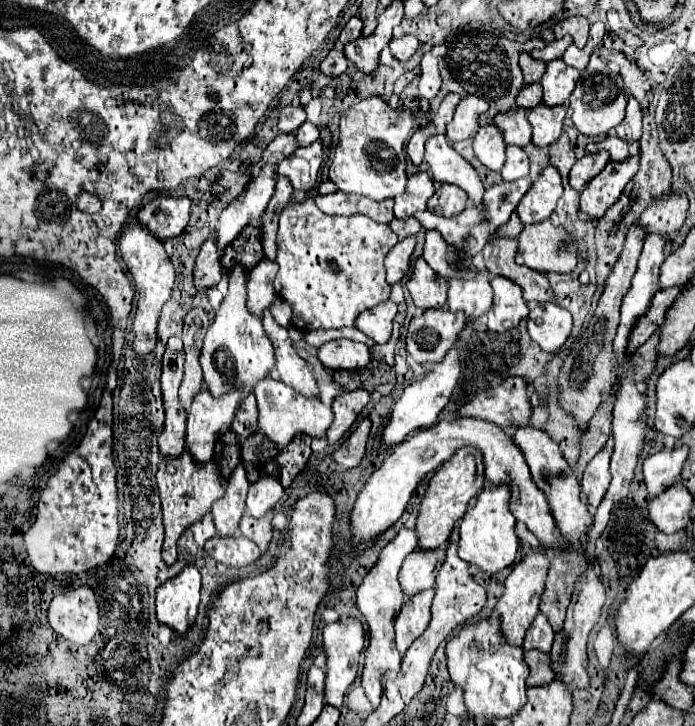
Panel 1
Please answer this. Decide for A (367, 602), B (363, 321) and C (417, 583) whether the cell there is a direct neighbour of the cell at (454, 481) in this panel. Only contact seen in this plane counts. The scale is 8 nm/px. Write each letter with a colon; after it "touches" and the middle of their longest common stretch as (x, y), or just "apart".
A: touches (416, 538)
B: apart
C: touches (431, 549)

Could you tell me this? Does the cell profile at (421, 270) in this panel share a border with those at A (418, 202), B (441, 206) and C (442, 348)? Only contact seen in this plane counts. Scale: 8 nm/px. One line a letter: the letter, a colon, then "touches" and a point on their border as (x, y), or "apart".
A: apart
B: apart
C: touches (432, 308)

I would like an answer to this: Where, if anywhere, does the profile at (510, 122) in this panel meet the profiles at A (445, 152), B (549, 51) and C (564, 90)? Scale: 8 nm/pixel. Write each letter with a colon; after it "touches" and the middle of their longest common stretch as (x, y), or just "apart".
A: apart
B: apart
C: apart

